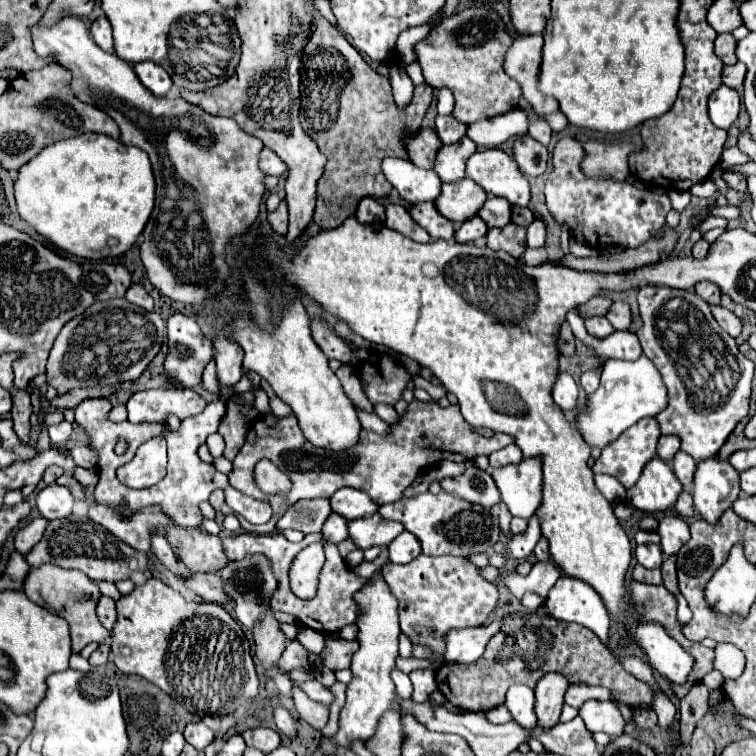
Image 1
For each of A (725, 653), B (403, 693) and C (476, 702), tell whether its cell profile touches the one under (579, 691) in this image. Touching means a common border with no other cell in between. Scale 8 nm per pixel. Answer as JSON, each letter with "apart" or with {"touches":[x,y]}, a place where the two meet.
{"A":"apart","B":"apart","C":{"touches":[594,686]}}

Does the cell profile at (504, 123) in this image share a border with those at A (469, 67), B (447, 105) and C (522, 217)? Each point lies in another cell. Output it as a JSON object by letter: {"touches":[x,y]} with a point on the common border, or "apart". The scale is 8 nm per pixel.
{"A":{"touches":[493,117]},"B":"apart","C":"apart"}

